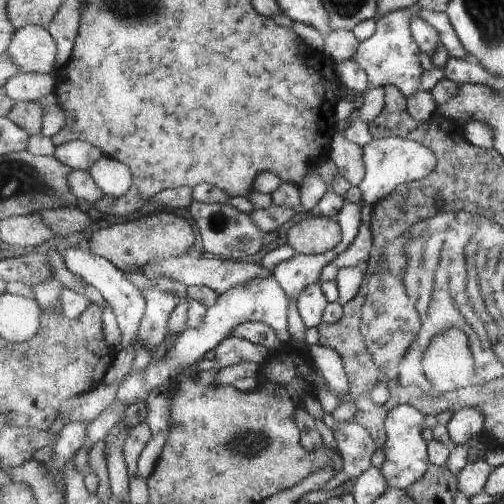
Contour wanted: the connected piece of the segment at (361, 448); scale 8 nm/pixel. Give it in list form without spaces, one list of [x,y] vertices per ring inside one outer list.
[[[336,421],[332,433],[339,452],[346,455],[346,461],[344,469],[321,488],[325,492],[333,492],[347,480],[356,480],[363,472],[367,472],[376,449],[371,434],[358,423]]]

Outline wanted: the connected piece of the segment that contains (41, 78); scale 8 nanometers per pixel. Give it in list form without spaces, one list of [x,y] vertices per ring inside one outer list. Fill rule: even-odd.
[[[23,70],[8,80],[3,90],[12,99],[19,101],[40,101],[56,90],[55,73],[28,73]]]

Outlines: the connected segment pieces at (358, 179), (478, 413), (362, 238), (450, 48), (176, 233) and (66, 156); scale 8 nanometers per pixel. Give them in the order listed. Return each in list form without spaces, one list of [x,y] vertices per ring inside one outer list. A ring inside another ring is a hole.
[[[341,134],[334,136],[331,148],[332,151],[328,158],[335,163],[338,173],[343,178],[347,178],[352,186],[359,187],[366,176],[364,148],[349,142]]]
[[[465,406],[463,410],[454,412],[453,418],[447,423],[449,437],[453,438],[456,446],[467,444],[473,435],[481,434],[484,430],[485,416],[481,408]]]
[[[364,205],[362,208],[361,229],[359,234],[357,234],[357,238],[355,238],[354,242],[351,242],[349,250],[339,254],[339,257],[335,258],[333,262],[340,270],[347,267],[365,267],[369,260],[373,258],[374,246],[371,214],[373,214],[373,207]]]
[[[421,9],[419,14],[421,14],[421,18],[425,18],[425,20],[438,31],[450,57],[468,60],[479,64],[477,58],[472,56],[471,52],[467,52],[467,50],[461,45],[461,40],[459,40],[459,36],[457,36],[456,31],[453,29],[446,12],[437,13]]]
[[[157,211],[150,216],[141,216],[127,223],[107,226],[93,234],[87,244],[93,254],[111,261],[118,270],[125,274],[140,272],[143,266],[147,266],[155,258],[171,258],[171,256],[183,256],[193,252],[195,234],[191,224],[184,218],[176,216],[173,212]]]
[[[71,140],[56,148],[53,157],[73,170],[88,171],[103,156],[98,148],[83,140]]]

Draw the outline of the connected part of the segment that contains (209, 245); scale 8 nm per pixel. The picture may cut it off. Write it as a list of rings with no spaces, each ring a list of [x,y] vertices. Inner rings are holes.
[[[194,201],[188,209],[198,227],[205,252],[228,260],[245,260],[261,252],[265,232],[257,228],[249,213],[241,212],[230,204],[207,204]]]

